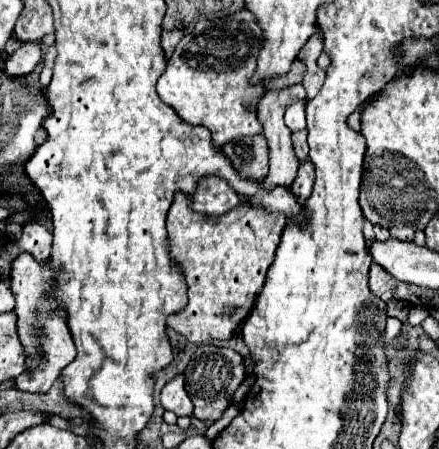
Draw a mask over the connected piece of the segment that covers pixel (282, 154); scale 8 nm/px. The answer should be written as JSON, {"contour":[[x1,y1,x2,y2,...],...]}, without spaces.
{"contour":[[301,84,297,86,291,86,291,88,285,88,285,90,269,90,263,94,263,98,259,100,259,122,263,124,263,136,269,144,269,174,267,178,273,178,273,188,277,186,283,186,283,188,289,188,293,186,293,180,297,176,297,168,299,168,299,160,293,152,293,144,291,144,291,132,289,128,285,126,283,122,283,114,285,114,285,108,297,100,305,100,305,88]]}

